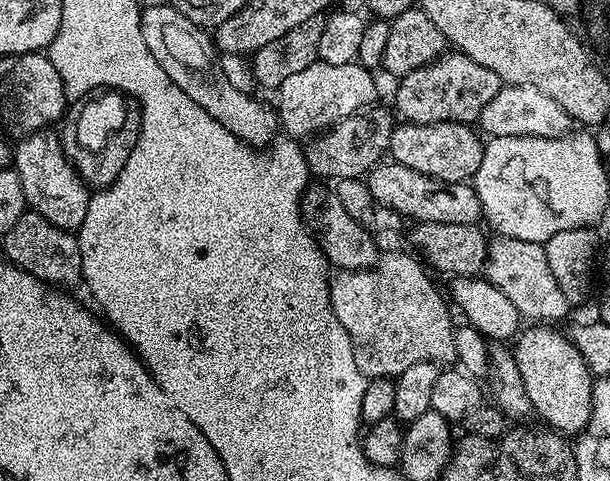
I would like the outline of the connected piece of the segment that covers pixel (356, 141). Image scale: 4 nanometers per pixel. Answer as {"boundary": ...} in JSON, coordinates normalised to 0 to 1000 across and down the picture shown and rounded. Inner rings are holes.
{"boundary":[[[607,220],[562,245],[498,301],[500,335],[505,337],[507,356],[515,368],[533,378],[582,374],[610,358],[626,339],[628,326],[638,314],[648,241],[639,227],[638,235],[634,227],[618,222]]]}

